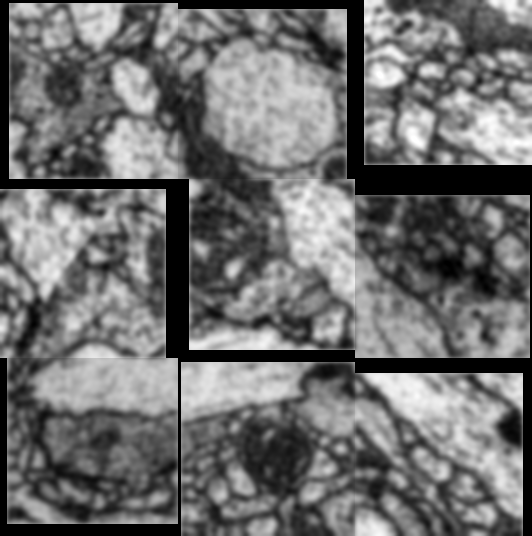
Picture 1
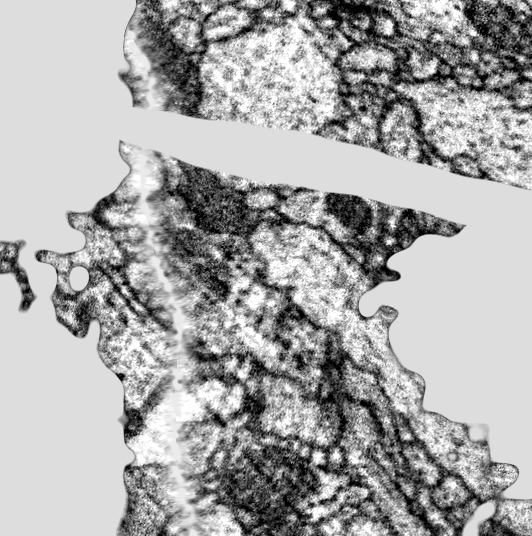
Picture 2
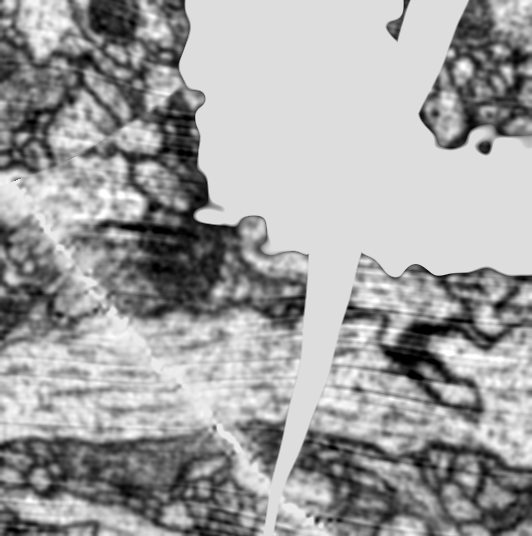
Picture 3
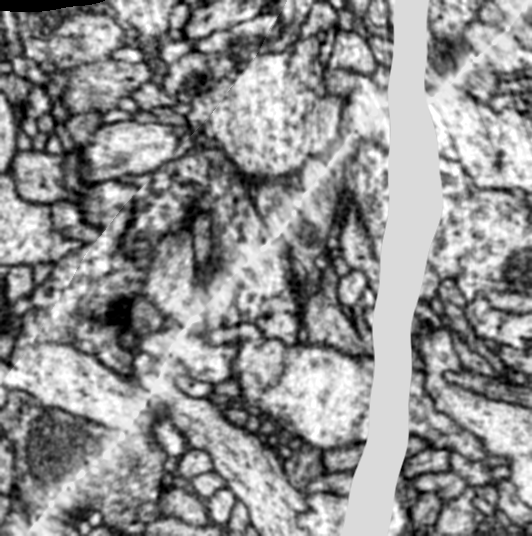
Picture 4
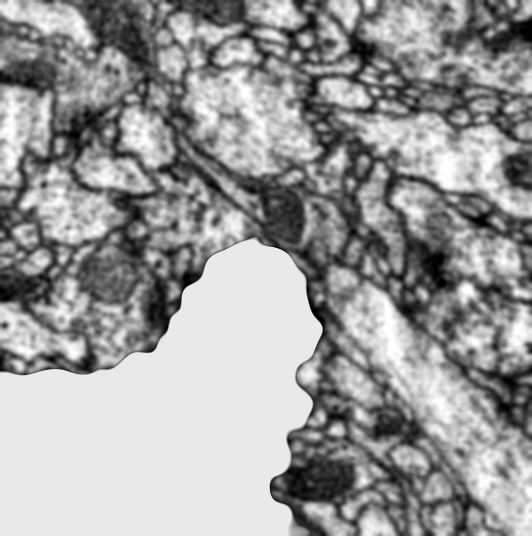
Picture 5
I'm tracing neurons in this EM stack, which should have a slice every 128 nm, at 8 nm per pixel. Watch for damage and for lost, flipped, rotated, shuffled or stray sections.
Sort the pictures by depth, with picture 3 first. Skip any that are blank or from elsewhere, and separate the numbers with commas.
3, 1, 2, 5, 4

